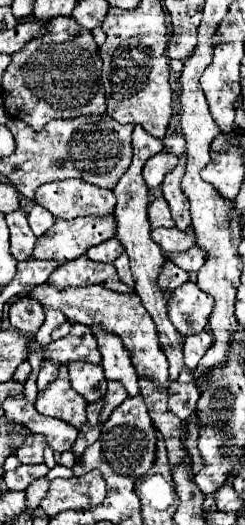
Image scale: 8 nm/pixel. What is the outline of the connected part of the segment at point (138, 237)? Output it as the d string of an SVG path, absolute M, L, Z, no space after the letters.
M135 126L135 132L133 132L133 162L129 166L129 170L123 174L123 178L119 180L119 184L115 186L115 196L117 196L117 206L115 206L115 218L117 218L117 238L123 242L125 246L125 252L131 260L131 272L133 272L133 278L135 278L135 292L141 296L141 302L145 306L145 310L151 314L153 322L157 324L157 332L159 332L159 346L161 350L165 352L167 356L167 362L169 362L169 382L175 382L177 376L181 374L181 370L185 368L183 364L183 354L181 354L181 348L183 348L183 338L181 334L177 334L177 330L171 326L169 322L169 316L167 316L167 302L171 298L173 292L165 292L157 286L157 278L165 266L165 256L163 256L163 250L151 240L149 236L149 220L147 220L147 204L149 204L149 188L143 180L143 166L145 162L155 156L157 152L163 150L163 142L151 134L147 134L141 126Z

